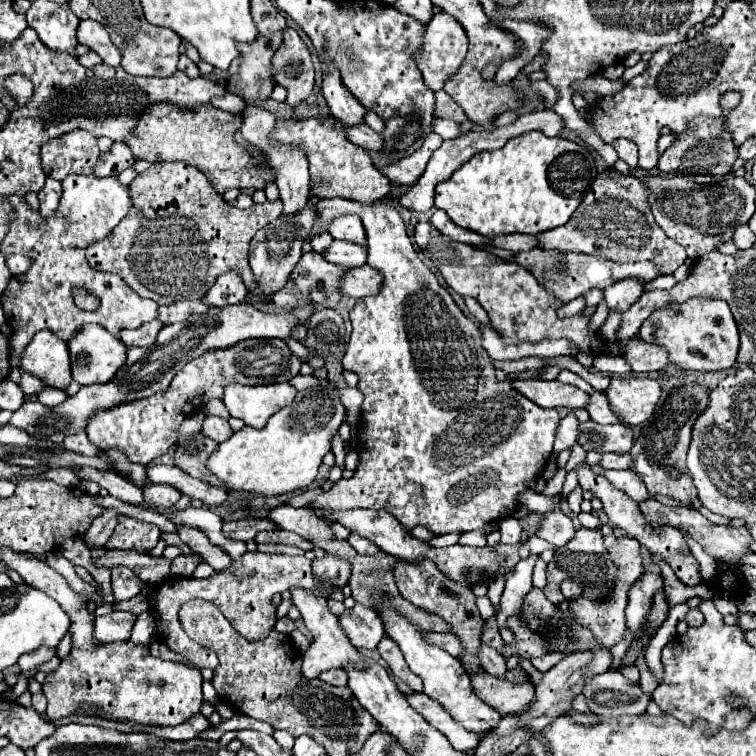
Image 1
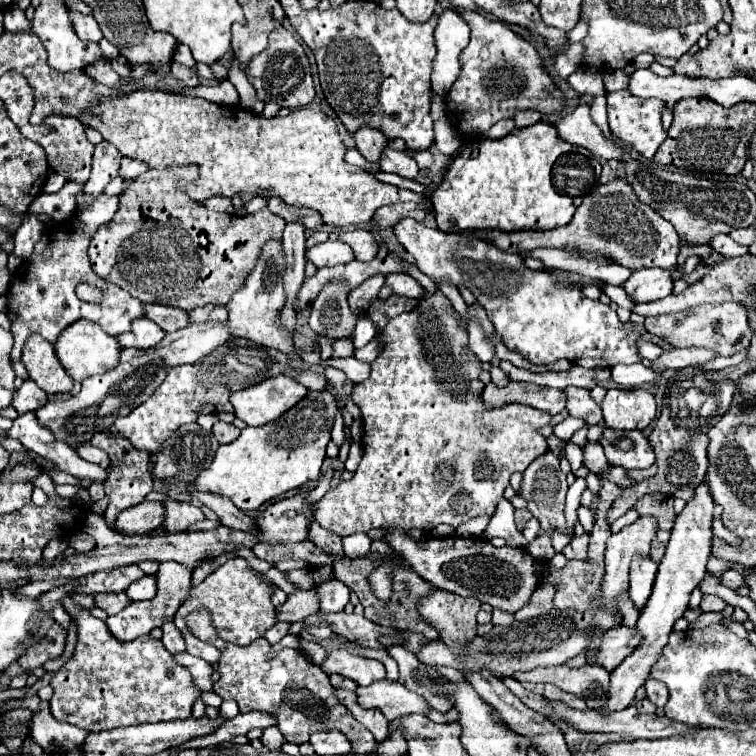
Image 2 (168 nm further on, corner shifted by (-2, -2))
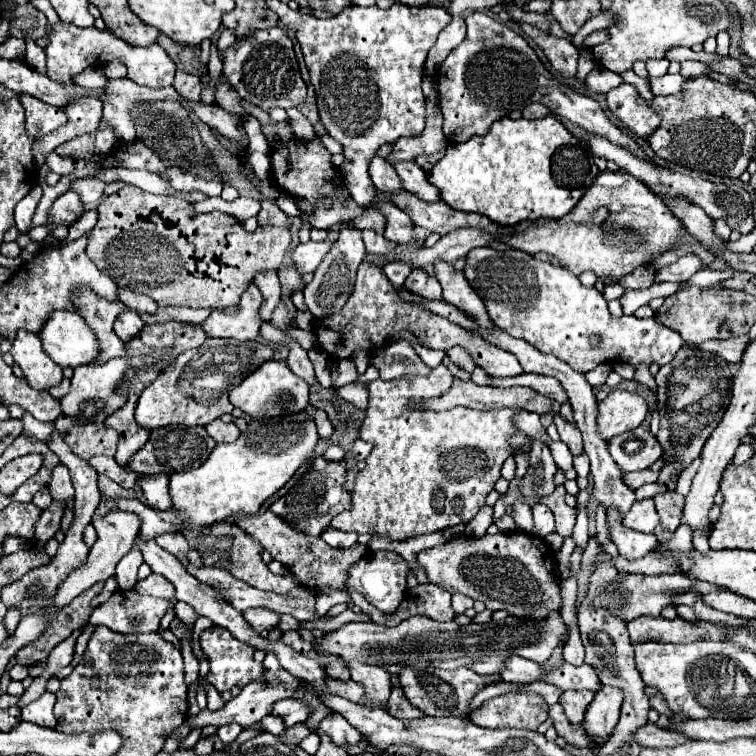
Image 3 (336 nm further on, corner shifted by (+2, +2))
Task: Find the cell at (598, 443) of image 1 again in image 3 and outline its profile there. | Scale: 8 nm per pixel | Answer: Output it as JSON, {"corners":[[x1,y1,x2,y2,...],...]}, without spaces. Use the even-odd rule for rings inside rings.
{"corners":[[634,428,626,434,614,436,608,442,608,450,622,472,644,470,662,456,660,444,644,428]]}

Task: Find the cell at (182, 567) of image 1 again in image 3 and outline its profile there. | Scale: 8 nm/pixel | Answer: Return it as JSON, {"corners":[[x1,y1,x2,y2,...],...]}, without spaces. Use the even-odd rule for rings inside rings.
{"corners":[[316,456,312,468,304,474,304,478,300,478,298,484,286,496,276,500,270,506,270,510,286,524,290,524,294,530,300,530,306,536,320,536,322,530,328,528,334,514,350,508,350,492,346,492,342,486,344,476,346,476,344,462,332,464,332,462,326,462,322,456]]}

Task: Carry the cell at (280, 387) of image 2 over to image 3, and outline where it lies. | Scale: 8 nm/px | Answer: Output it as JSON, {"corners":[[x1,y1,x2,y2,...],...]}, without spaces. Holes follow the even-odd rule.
{"corners":[[268,360,258,368,258,372,252,372,242,384,238,384,230,392,232,406,240,408,244,414,248,414,252,420,258,418,274,418,282,414,300,412,308,406,308,382,298,378,294,372,290,372,288,364,282,360]]}

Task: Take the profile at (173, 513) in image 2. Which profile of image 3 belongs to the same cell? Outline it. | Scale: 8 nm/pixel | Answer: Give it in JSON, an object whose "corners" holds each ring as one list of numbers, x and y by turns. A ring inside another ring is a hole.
{"corners":[[150,476,150,478,142,478,142,494,146,498,146,502,154,508,154,510,172,510,172,500,170,500,170,490,168,490,168,476]]}

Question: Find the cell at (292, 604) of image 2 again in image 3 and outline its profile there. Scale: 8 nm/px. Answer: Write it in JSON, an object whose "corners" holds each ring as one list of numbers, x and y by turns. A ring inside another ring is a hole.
{"corners":[[250,608,244,612,244,620,250,626,258,628,258,632,262,632,262,630,276,628,280,622,280,614,274,610,268,610,268,608]]}

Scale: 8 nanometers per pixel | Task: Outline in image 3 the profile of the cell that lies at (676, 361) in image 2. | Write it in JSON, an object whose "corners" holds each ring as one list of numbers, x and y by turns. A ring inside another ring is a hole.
{"corners":[[740,336,740,338,728,338,728,340,708,340,708,342,696,344,694,348,718,354,726,362,738,362,742,358,746,344,748,344,748,336]]}

